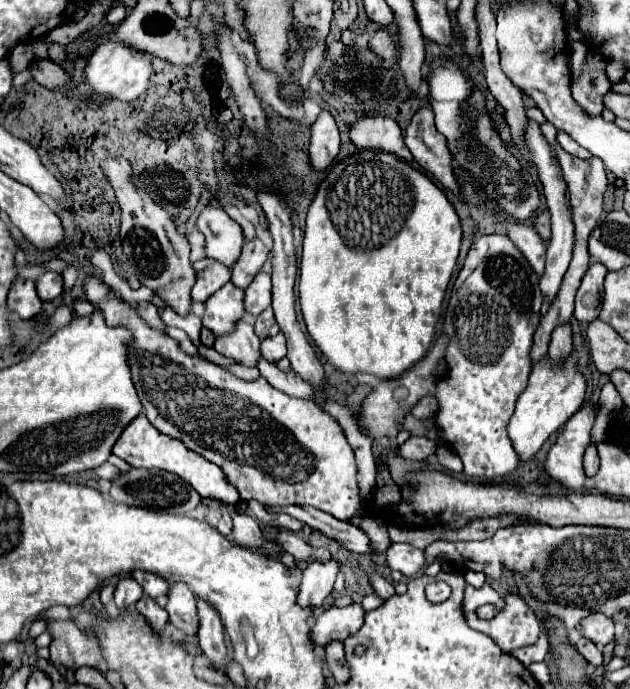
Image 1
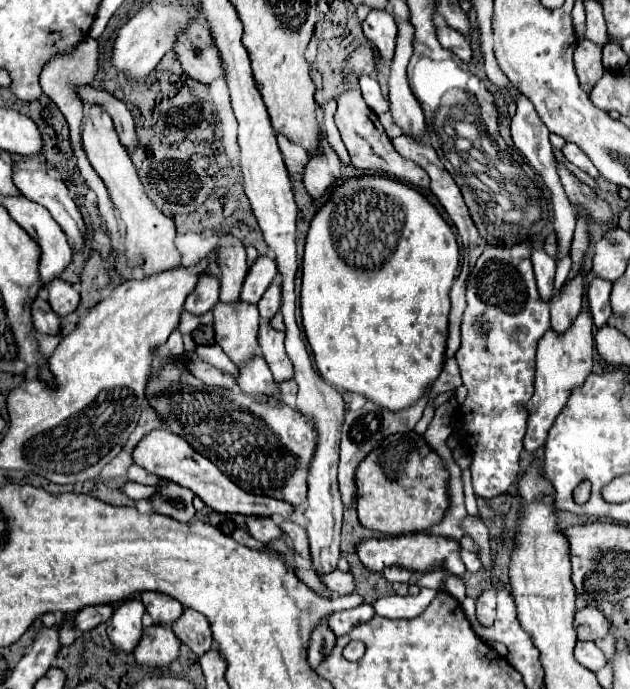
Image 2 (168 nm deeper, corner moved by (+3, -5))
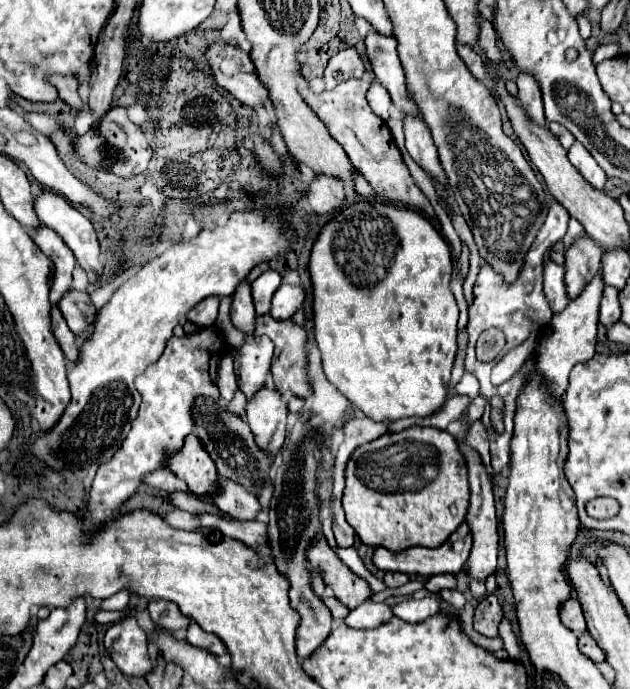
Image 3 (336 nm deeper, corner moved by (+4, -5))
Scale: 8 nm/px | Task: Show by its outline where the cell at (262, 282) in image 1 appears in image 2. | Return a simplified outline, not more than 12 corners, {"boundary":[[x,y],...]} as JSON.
{"boundary":[[271,284],[259,300],[261,318],[271,320],[281,306],[281,286]]}

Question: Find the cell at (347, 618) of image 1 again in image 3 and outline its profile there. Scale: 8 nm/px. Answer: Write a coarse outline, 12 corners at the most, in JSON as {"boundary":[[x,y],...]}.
{"boundary":[[364,602],[350,610],[344,624],[376,628],[392,618],[384,602]]}

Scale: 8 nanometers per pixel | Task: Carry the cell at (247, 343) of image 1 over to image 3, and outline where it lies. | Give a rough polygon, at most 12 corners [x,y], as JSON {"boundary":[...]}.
{"boundary":[[272,384],[246,404],[256,442],[272,454],[284,444],[288,408]]}

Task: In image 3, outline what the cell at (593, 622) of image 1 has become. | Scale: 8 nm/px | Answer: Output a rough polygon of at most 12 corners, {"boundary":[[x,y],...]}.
{"boundary":[[566,600],[560,616],[574,634],[586,632],[586,620],[578,600]]}

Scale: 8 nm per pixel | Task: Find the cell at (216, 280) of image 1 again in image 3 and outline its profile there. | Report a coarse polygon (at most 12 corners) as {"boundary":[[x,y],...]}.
{"boundary":[[218,296],[204,298],[190,312],[196,326],[214,326],[218,316]]}

